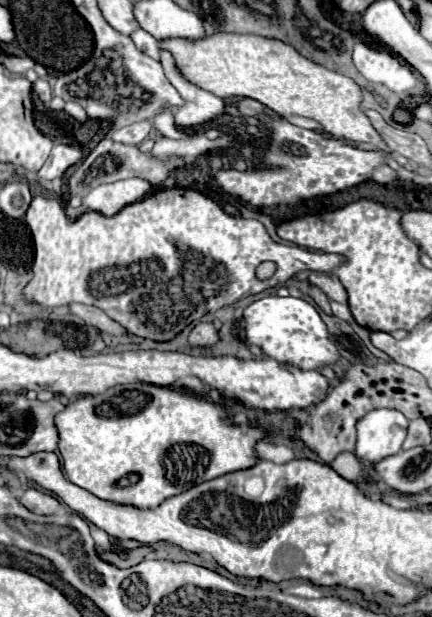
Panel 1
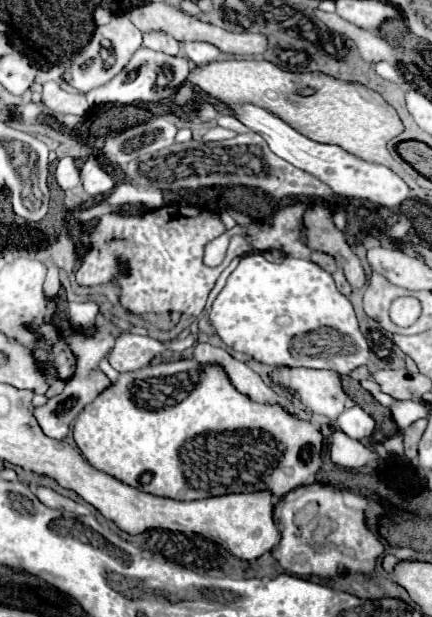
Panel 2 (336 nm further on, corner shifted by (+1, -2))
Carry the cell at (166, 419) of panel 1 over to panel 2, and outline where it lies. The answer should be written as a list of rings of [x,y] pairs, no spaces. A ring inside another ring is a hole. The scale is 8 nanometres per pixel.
[[[183,359],[183,361],[173,361],[173,363],[157,363],[157,365],[147,365],[137,371],[121,373],[117,383],[107,387],[95,401],[91,401],[75,419],[73,427],[73,439],[83,453],[83,457],[99,471],[119,479],[125,485],[131,485],[139,491],[157,495],[157,497],[169,497],[177,501],[191,501],[191,499],[205,499],[205,497],[215,497],[215,495],[227,495],[227,493],[253,493],[253,491],[263,491],[269,489],[277,497],[287,495],[287,491],[293,491],[299,485],[311,485],[315,481],[315,473],[321,467],[321,447],[323,447],[323,435],[319,425],[311,421],[303,421],[291,413],[287,413],[281,405],[261,405],[251,401],[247,395],[241,395],[231,381],[227,379],[227,373],[223,367],[217,365],[201,365],[195,363],[193,359]]]

